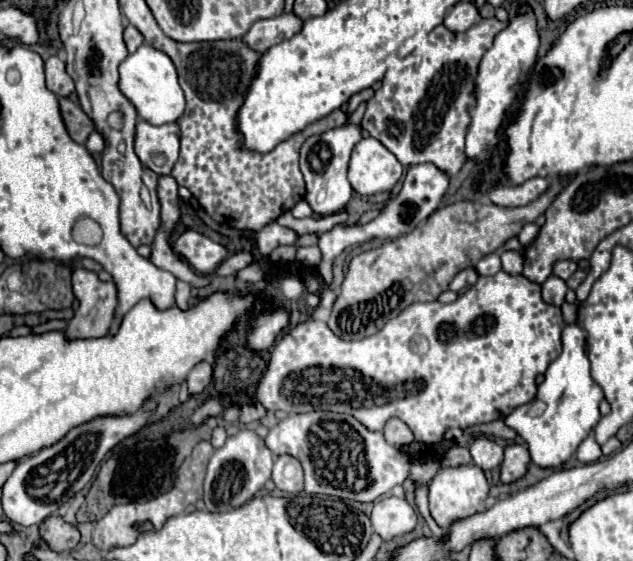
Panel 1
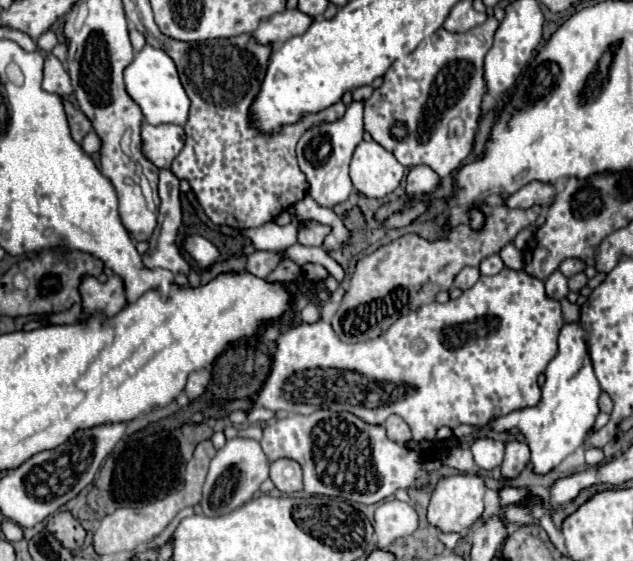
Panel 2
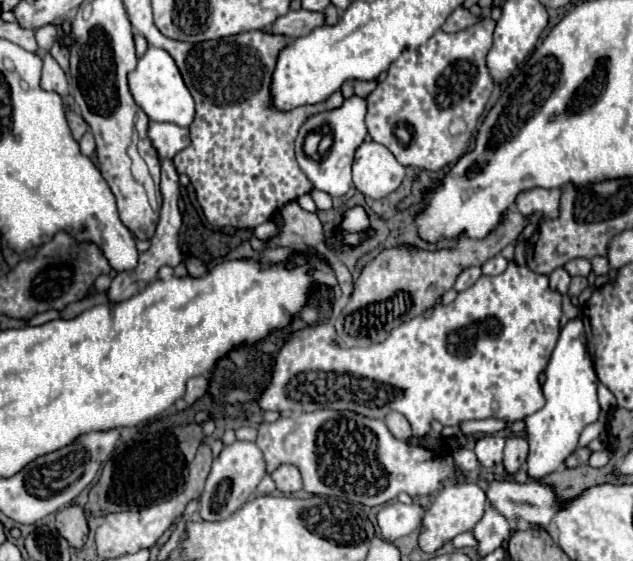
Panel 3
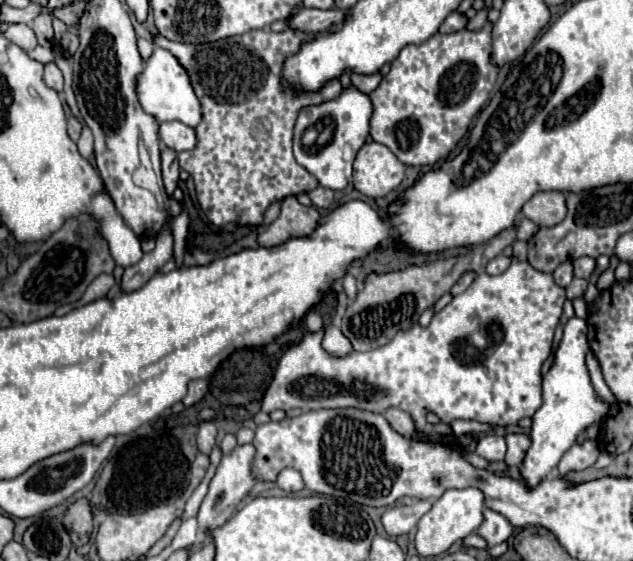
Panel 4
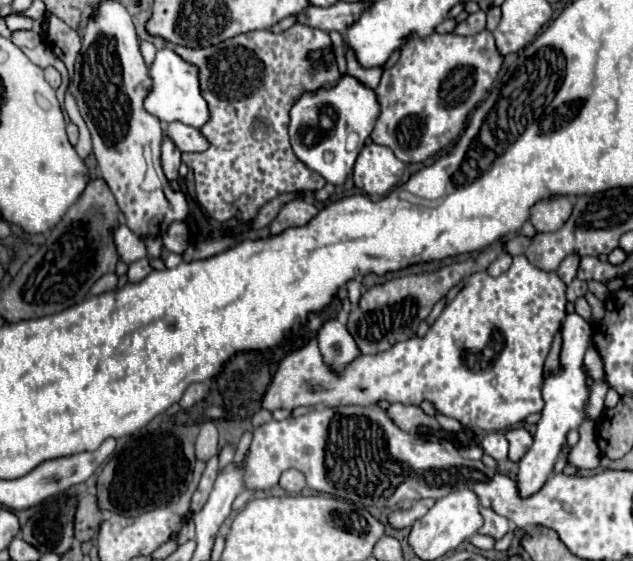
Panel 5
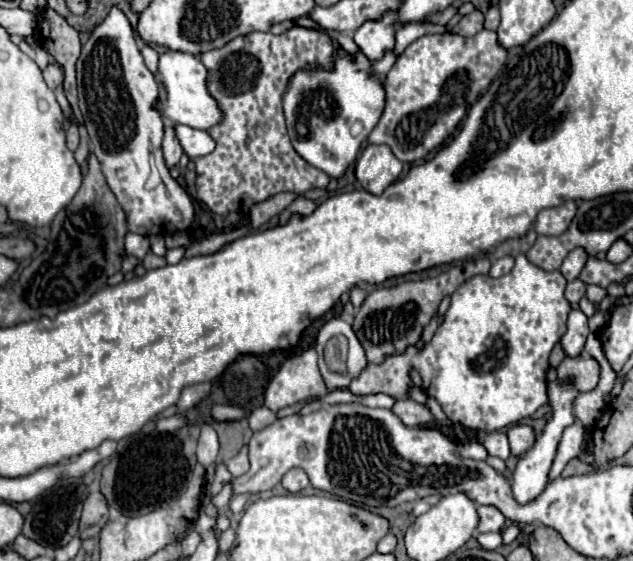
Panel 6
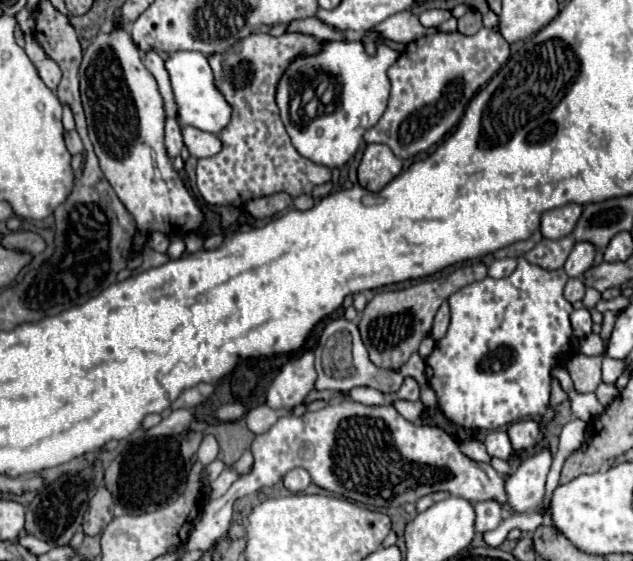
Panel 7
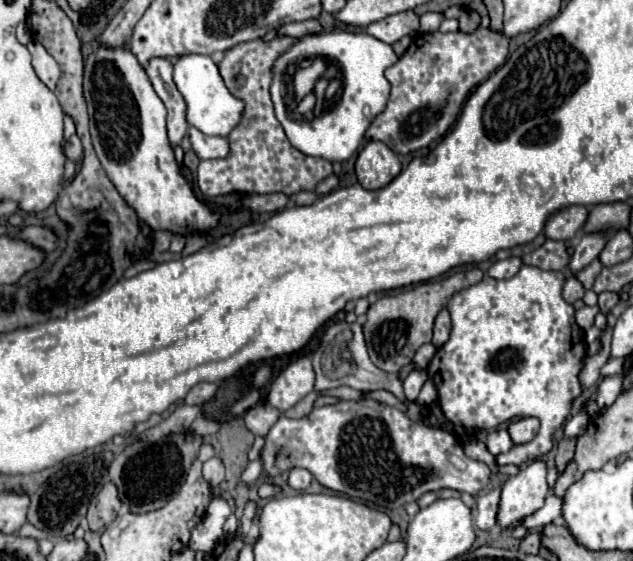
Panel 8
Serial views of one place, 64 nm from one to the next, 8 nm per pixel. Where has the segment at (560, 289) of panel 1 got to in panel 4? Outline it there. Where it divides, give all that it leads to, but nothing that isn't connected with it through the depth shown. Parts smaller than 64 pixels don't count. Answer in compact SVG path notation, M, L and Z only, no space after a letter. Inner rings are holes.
M572 260L562 262L562 264L554 270L554 280L556 280L556 284L560 284L560 286L564 286L564 288L572 282L572 278L574 278L574 272L572 272Z

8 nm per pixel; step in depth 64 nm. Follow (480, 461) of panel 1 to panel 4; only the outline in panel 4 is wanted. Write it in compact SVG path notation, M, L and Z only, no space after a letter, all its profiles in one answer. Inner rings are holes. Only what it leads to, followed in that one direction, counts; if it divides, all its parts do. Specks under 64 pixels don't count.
M486 434L484 438L480 438L476 452L478 452L480 456L484 456L486 460L490 460L490 462L504 460L504 456L506 456L506 442L504 442L504 436Z

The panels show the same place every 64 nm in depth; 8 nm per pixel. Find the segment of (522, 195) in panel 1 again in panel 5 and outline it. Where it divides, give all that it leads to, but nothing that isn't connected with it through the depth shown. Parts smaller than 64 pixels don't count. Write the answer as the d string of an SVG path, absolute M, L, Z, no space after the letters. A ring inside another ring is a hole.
M558 196L558 198L538 202L532 208L530 222L536 228L536 232L556 232L566 224L570 214L572 214L570 198Z

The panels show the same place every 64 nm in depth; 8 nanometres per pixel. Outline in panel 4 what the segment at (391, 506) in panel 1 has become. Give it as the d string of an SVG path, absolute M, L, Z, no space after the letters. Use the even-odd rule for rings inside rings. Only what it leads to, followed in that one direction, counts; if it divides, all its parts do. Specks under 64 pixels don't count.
M416 500L414 506L396 506L396 508L390 508L382 514L382 524L390 536L392 534L406 534L416 526L416 522L430 508L432 508L430 500Z

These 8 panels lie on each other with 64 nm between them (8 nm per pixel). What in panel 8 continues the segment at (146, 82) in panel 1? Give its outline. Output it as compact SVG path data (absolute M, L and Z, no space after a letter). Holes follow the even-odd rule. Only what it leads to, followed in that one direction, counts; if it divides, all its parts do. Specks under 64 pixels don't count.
M202 54L180 56L174 62L174 82L186 100L188 106L186 120L190 122L190 126L210 136L228 136L228 132L232 132L232 128L240 124L244 116L244 100L228 92L220 76L220 70L216 68L216 62L210 56L202 56Z

